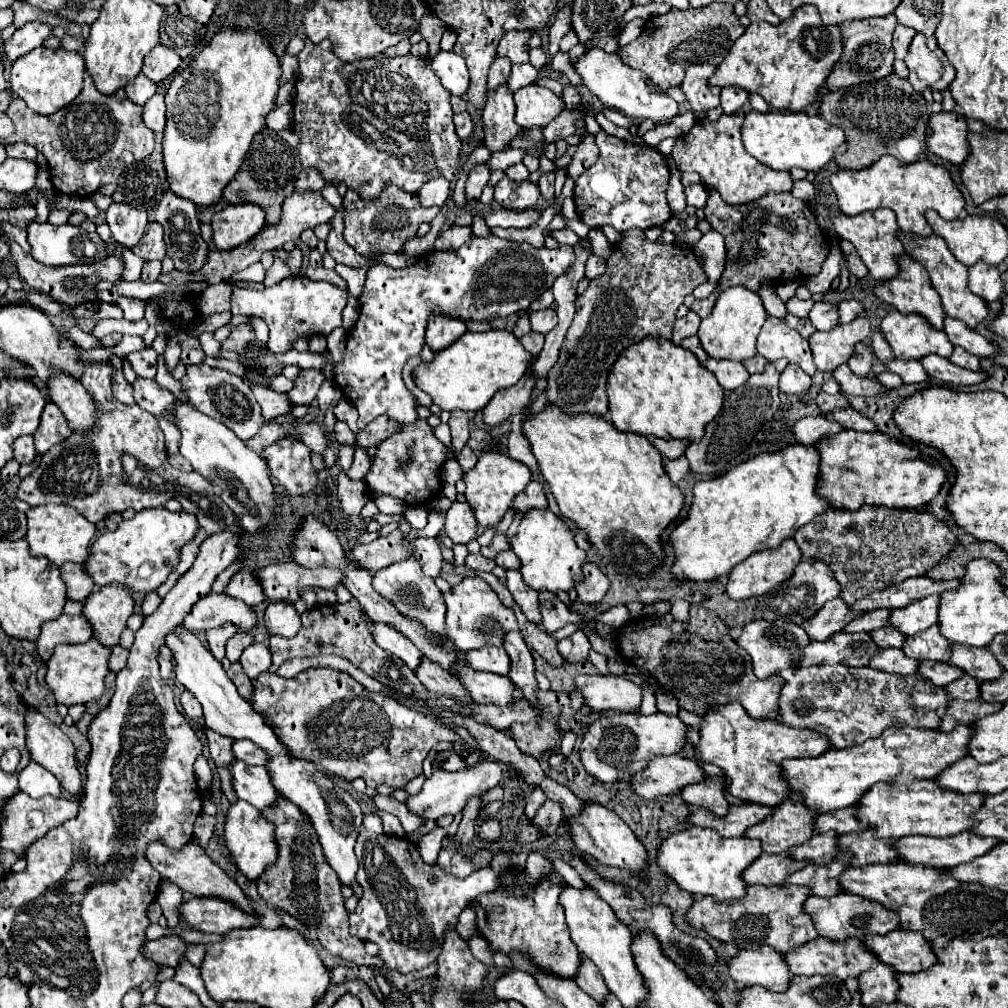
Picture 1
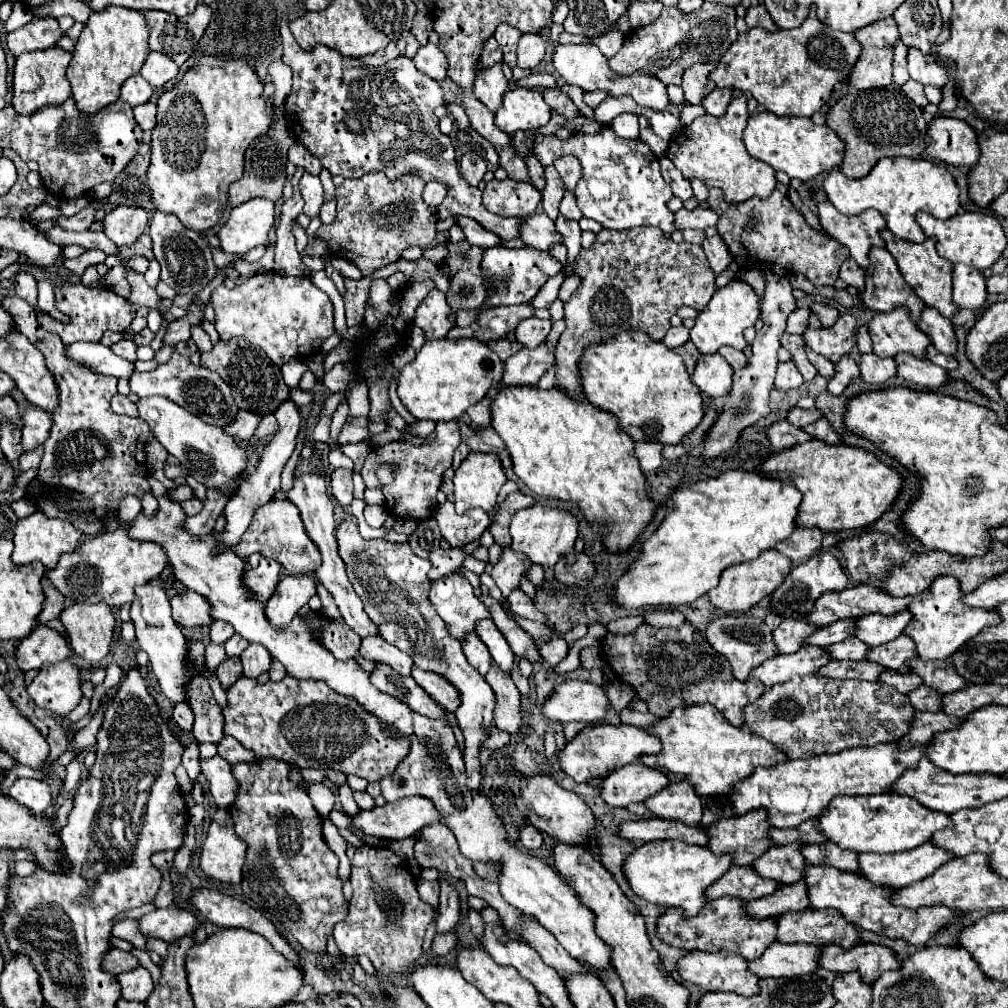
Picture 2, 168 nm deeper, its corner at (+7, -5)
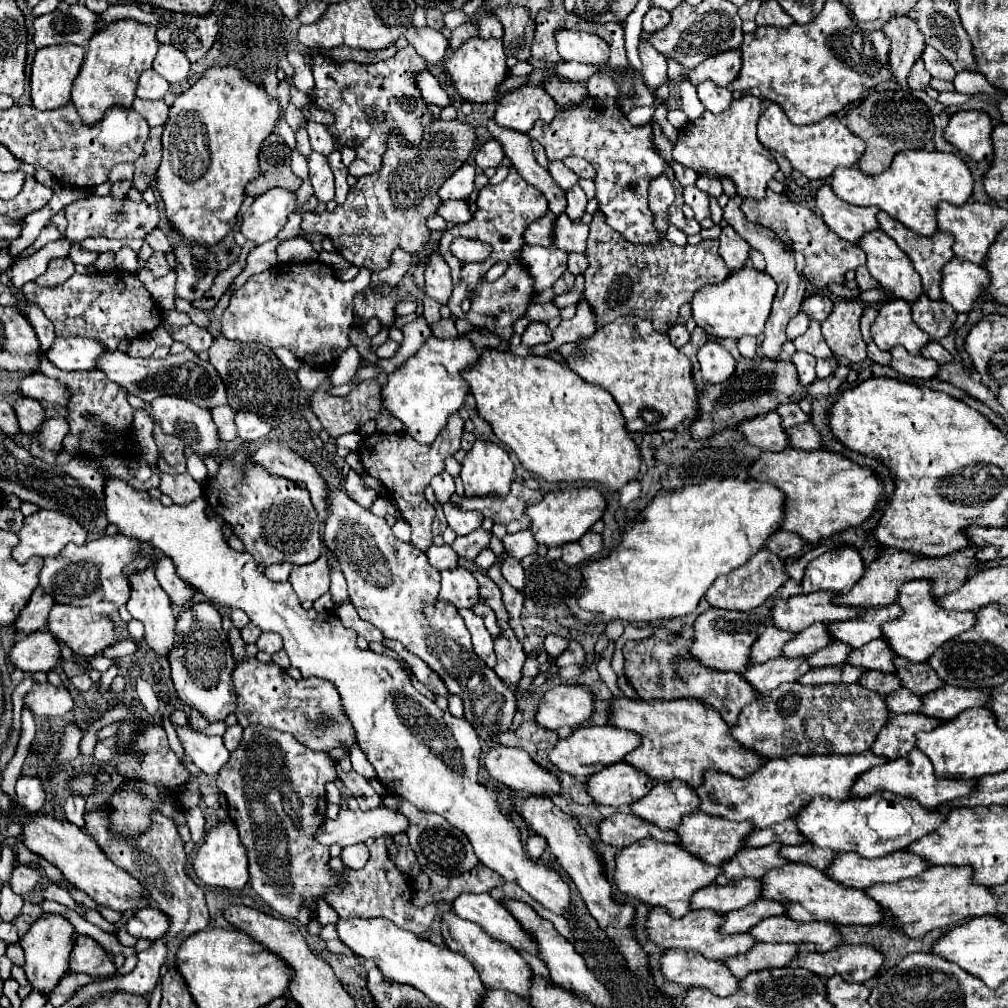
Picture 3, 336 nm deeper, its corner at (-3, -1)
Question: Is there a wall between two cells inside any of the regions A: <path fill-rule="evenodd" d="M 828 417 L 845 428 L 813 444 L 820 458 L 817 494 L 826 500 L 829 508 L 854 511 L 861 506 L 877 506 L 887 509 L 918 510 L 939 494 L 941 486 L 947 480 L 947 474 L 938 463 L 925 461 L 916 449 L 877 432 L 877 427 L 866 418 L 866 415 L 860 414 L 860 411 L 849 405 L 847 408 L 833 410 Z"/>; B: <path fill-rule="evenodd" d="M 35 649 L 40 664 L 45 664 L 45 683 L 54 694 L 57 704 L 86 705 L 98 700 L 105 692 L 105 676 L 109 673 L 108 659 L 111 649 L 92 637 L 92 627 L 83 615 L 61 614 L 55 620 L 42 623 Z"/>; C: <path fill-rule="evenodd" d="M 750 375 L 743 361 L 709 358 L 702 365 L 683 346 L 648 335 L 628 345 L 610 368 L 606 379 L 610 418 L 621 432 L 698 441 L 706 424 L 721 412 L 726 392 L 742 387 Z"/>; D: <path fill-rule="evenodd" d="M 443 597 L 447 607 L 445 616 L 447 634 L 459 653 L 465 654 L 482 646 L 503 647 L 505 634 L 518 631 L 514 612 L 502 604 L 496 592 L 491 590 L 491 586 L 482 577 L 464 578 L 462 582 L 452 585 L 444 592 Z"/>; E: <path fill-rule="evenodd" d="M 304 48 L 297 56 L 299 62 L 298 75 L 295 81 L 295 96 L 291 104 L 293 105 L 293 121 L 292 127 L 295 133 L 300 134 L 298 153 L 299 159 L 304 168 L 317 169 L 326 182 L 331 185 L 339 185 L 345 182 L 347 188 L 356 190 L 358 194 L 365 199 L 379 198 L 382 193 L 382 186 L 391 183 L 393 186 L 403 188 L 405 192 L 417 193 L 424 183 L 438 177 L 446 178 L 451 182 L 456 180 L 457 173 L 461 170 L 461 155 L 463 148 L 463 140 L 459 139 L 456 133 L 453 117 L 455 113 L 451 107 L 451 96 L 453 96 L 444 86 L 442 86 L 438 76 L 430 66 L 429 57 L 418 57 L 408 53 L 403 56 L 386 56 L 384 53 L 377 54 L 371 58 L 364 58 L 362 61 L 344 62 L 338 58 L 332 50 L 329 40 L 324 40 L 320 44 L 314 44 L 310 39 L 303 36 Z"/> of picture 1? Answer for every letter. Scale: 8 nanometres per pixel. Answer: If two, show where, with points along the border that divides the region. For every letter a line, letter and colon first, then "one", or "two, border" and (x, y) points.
A: two, border (845, 429), (861, 431), (876, 431)
B: two, border (92, 638), (90, 637), (82, 643), (59, 643), (45, 663)
C: two, border (702, 365), (715, 377), (717, 383), (725, 392)
D: one
E: one

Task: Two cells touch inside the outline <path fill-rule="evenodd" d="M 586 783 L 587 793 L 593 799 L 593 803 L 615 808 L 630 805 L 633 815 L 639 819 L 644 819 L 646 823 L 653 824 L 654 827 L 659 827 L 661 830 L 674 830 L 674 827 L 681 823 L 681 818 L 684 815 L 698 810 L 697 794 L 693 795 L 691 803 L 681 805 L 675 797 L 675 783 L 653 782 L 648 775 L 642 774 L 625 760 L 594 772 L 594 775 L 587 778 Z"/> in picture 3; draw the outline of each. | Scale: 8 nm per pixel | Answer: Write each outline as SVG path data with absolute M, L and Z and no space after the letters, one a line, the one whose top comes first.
M625 760L603 767L587 778L587 793L593 803L621 807L636 803L649 793L653 780Z
M654 782L647 795L630 804L633 815L661 830L674 830L684 815L698 810L697 794L693 795L691 803L681 805L677 802L675 790L675 783Z

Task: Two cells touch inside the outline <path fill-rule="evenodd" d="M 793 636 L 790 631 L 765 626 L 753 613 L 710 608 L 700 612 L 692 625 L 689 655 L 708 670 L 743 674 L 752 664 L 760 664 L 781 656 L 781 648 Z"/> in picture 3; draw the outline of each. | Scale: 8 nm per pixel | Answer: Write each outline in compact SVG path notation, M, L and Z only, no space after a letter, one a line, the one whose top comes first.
M710 608L700 612L692 625L692 644L689 655L700 666L708 670L735 672L743 674L750 667L747 658L750 648L757 641L757 636L765 631L763 619L753 613L741 613L725 609Z
M767 626L757 641L750 648L747 658L749 664L760 664L781 656L781 648L793 636L790 631L777 630L776 627Z

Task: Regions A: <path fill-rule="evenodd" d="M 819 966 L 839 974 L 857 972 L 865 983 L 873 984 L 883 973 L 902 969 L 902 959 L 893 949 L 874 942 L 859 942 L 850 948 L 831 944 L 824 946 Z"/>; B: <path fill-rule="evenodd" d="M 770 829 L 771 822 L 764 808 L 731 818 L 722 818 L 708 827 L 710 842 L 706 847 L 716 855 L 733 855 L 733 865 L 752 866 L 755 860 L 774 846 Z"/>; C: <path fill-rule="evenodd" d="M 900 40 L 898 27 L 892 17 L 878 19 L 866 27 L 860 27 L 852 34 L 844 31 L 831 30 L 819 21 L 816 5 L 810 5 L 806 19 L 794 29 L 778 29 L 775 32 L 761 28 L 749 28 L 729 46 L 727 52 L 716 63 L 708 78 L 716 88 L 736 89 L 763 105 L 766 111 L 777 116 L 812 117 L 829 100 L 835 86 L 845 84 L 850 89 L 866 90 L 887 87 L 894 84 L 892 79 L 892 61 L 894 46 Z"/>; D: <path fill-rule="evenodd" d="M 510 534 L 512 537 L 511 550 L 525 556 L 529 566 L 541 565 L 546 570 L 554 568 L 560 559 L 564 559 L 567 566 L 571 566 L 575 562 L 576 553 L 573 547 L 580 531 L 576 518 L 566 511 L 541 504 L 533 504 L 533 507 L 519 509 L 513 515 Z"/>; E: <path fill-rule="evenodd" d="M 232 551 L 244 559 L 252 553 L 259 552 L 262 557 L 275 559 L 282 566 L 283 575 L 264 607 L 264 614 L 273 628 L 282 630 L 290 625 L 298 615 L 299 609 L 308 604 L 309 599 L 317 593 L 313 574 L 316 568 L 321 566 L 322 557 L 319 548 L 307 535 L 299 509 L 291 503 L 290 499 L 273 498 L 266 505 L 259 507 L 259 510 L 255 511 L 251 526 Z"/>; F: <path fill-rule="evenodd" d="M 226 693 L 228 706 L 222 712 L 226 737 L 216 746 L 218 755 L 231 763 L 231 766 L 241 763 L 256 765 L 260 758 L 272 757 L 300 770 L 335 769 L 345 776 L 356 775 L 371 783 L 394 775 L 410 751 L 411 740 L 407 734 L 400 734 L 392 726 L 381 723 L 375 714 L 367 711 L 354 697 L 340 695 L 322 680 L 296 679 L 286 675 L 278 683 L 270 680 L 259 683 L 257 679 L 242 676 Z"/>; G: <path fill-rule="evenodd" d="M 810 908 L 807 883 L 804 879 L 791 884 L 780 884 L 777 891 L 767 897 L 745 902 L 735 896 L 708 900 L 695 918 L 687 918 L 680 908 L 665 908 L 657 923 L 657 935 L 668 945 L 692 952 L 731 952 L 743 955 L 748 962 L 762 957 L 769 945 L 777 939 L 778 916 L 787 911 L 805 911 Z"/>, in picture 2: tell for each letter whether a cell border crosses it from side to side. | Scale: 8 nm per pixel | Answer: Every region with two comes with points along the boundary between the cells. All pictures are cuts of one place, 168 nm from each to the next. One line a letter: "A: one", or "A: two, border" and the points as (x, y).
A: one
B: one
C: two, border (852, 33), (859, 44), (859, 53), (851, 65), (845, 84)
D: one
E: two, border (283, 573), (310, 573), (312, 575)
F: two, border (226, 736), (229, 735), (236, 738), (259, 758)
G: two, border (747, 902), (745, 909), (756, 918), (776, 917)

